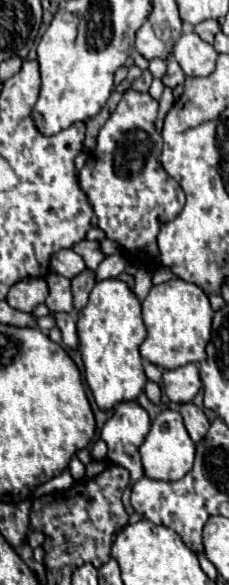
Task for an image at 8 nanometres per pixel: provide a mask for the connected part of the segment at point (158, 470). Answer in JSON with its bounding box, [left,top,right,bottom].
[140,411,194,481]

